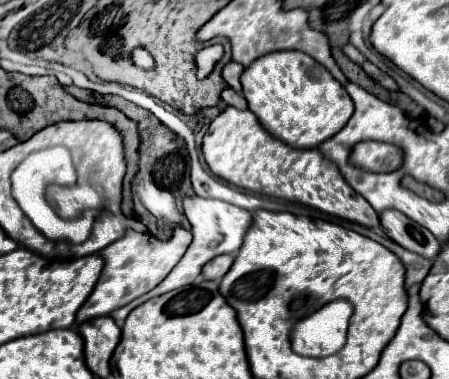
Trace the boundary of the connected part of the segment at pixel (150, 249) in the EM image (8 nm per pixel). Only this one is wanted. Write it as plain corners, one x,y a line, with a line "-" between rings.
175,226
173,236
167,242
161,242
159,238
155,238
151,234
139,234
139,232
129,230
123,238
119,238
117,242
103,248
99,252
99,256
105,260
101,278
99,278
95,290
91,292
91,296
79,308
77,324
83,324
83,322
87,322
91,318
99,318
99,316
109,316
113,310
129,304
131,300
147,294
149,290
153,290
183,258
189,244
191,244
191,232
181,226

